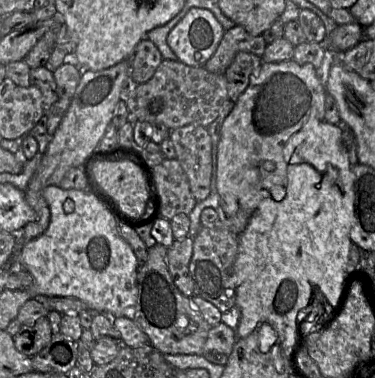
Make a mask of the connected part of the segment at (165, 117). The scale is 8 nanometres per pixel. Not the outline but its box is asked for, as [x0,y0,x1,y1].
[125,25,266,129]

